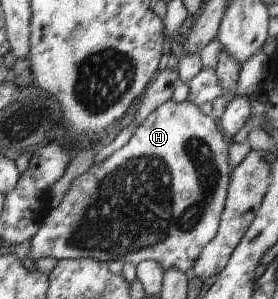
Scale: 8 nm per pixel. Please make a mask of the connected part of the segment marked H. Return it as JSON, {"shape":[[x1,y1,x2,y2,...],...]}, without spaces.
{"shape":[[170,99,162,104,148,115,148,118,140,123,131,136,129,142,115,151,111,156,106,158,100,164,93,164,88,172,76,178,72,182,68,192,64,198,56,206,50,208,49,213,42,219,40,228,30,240,30,252,27,256,30,260,38,260,38,258,49,257,60,259,81,259,91,258,97,261,108,262,109,260,122,260,137,265,145,260,155,260,160,264,163,270,168,270,176,267,180,272,185,273,188,268,192,268,196,259,200,256,204,246,208,244,218,232,219,222,222,211,224,210,225,200,227,197,227,188,229,178,232,171,232,166,229,164,229,143,226,141,224,132,218,130,218,124,214,121,211,115,203,114,200,107,188,100,183,102,175,102]]}

